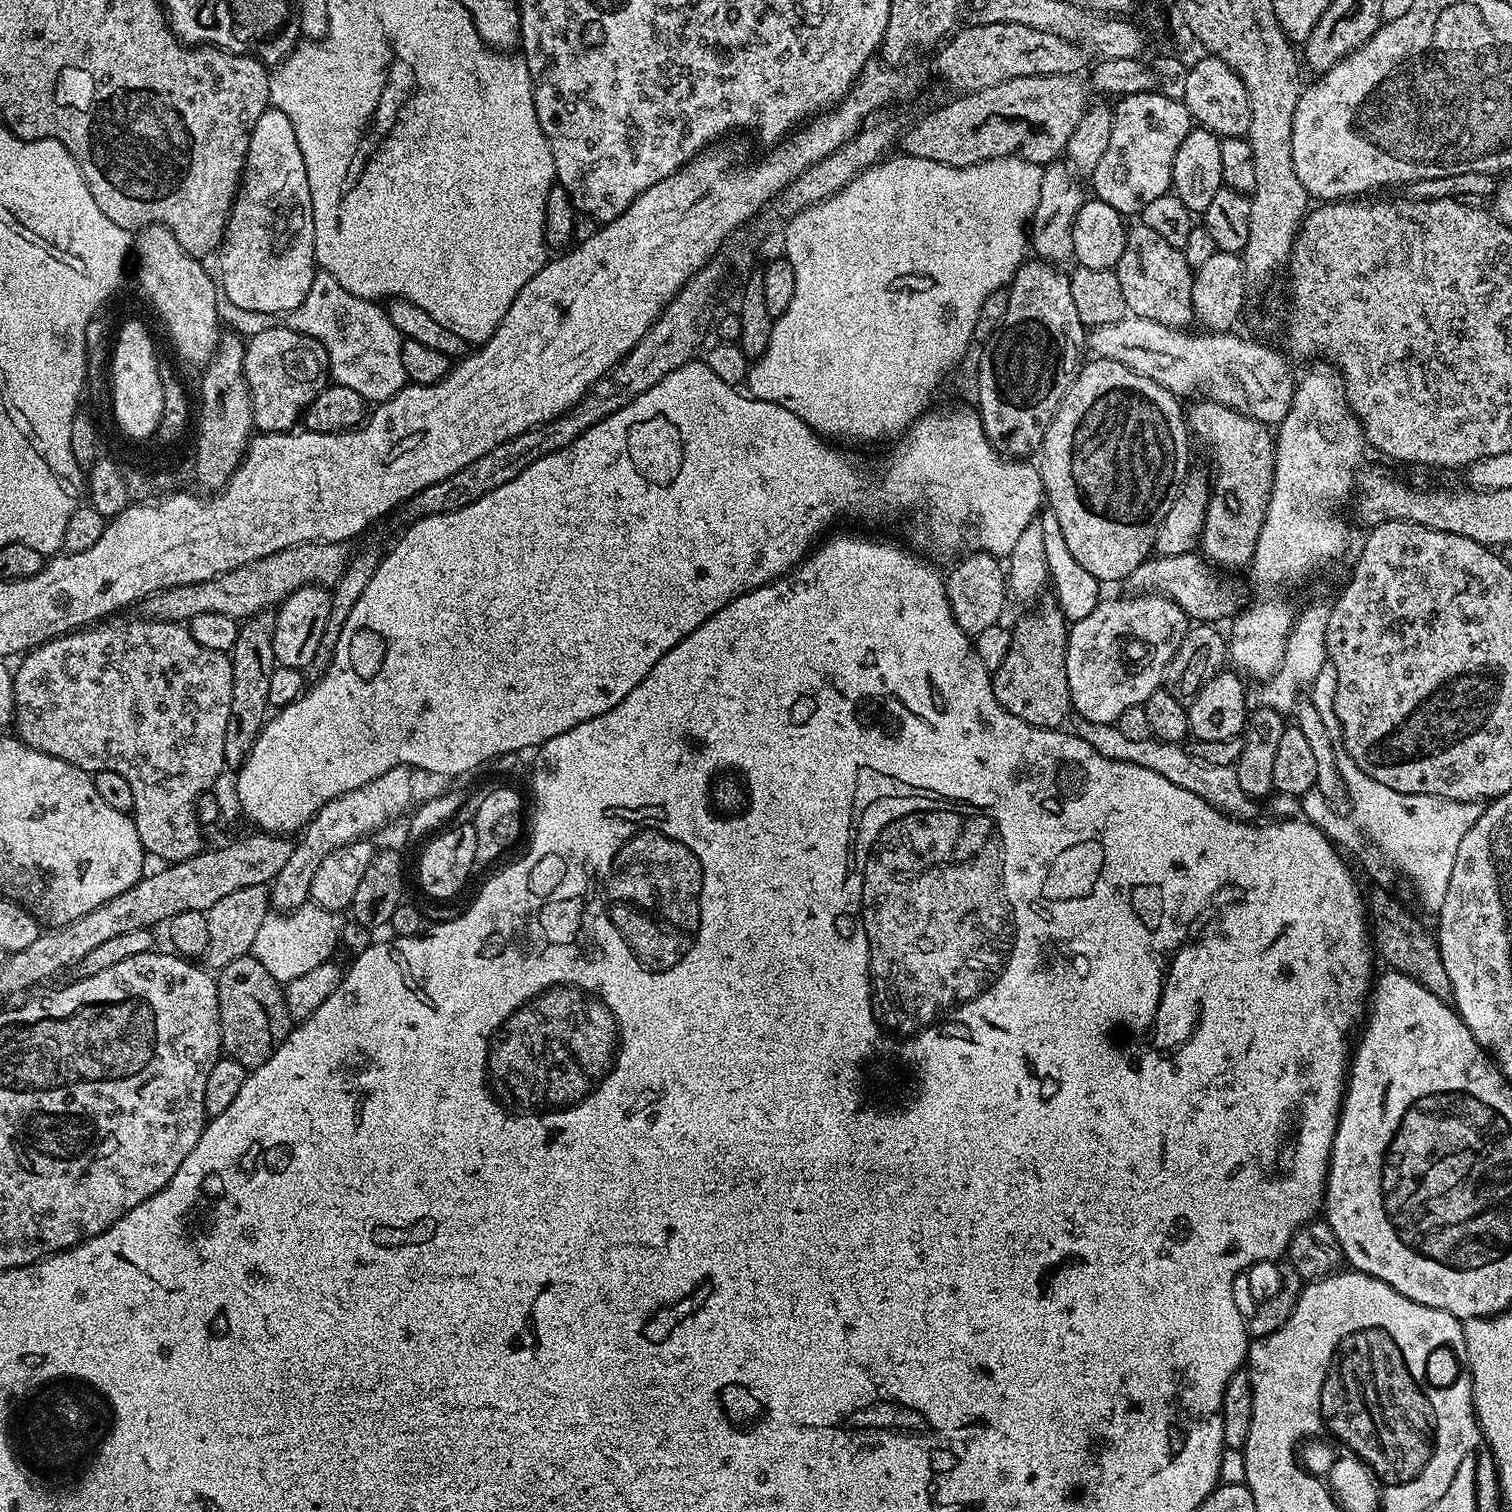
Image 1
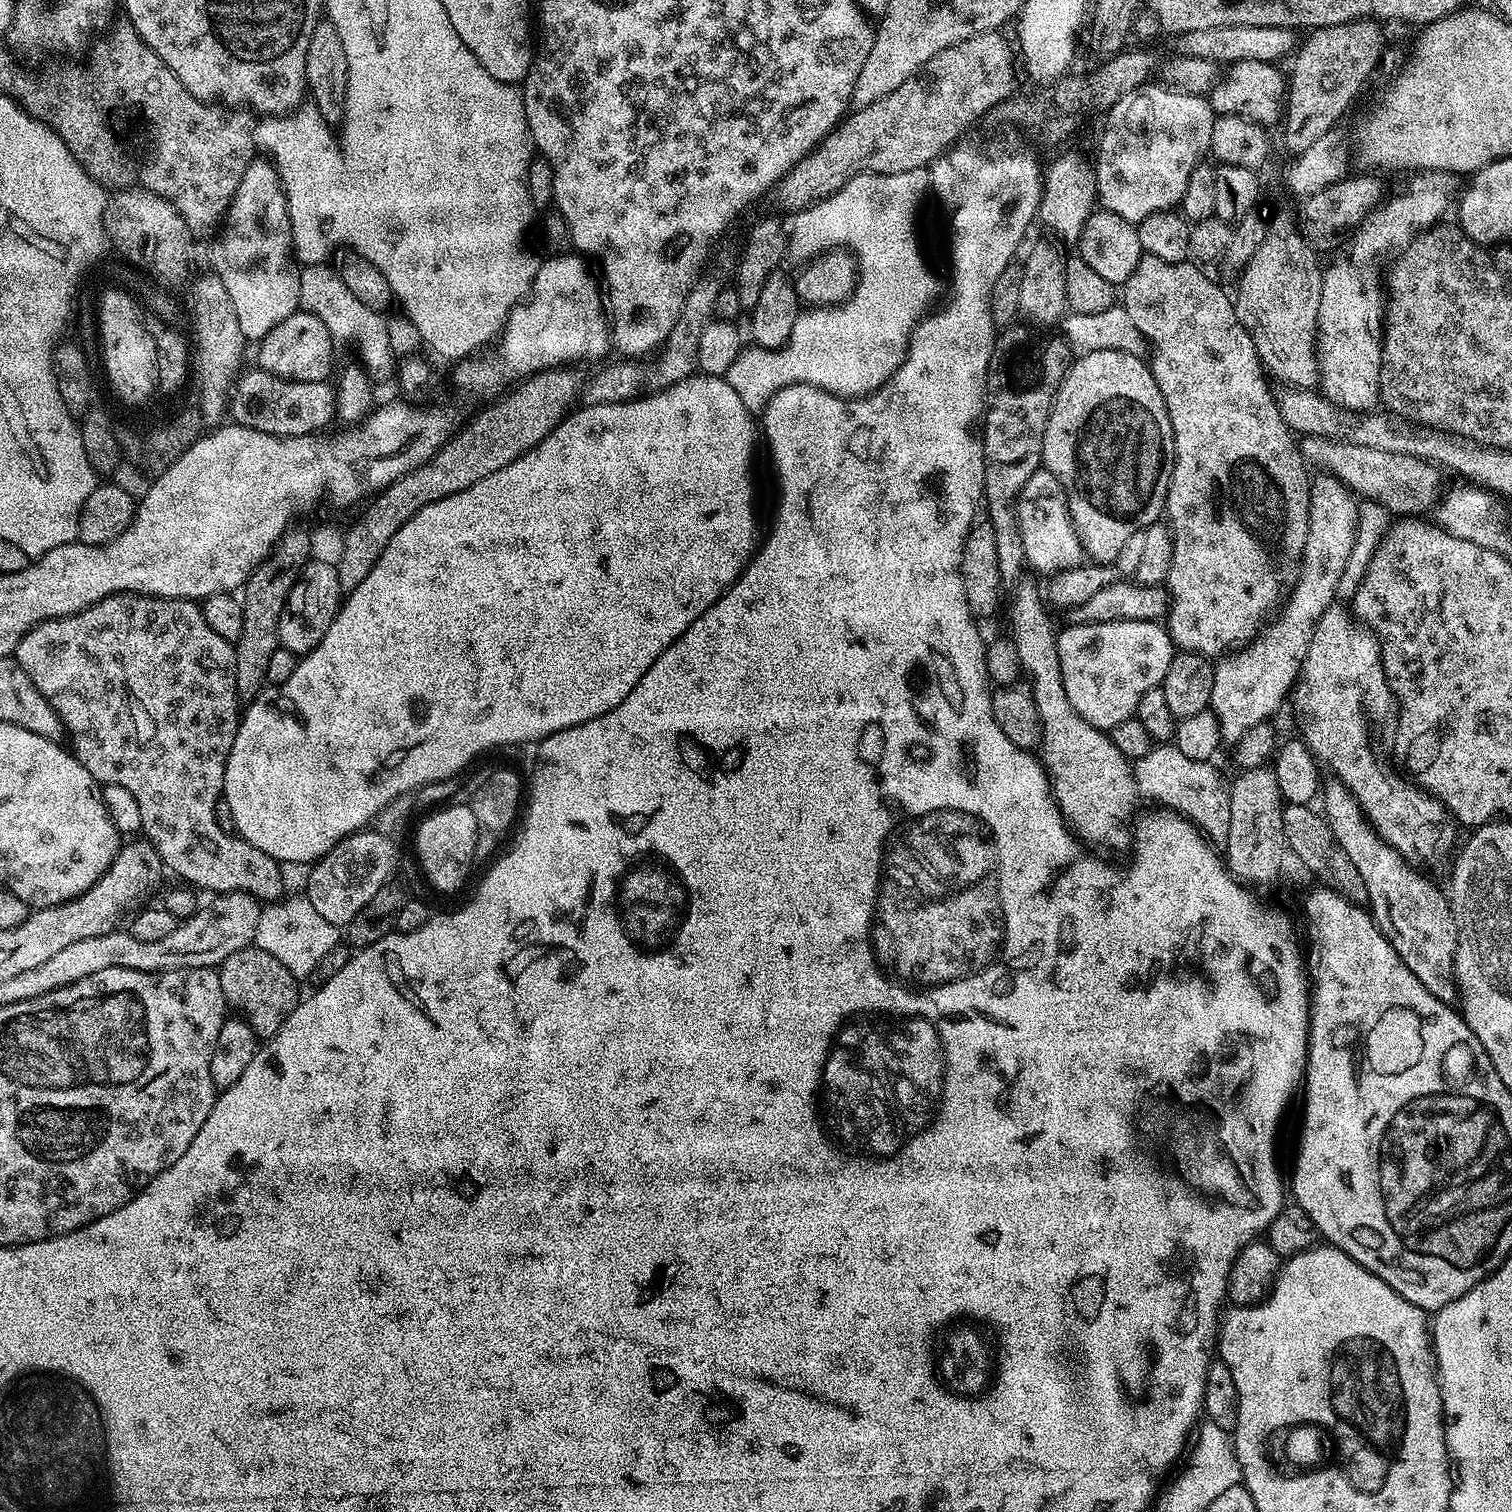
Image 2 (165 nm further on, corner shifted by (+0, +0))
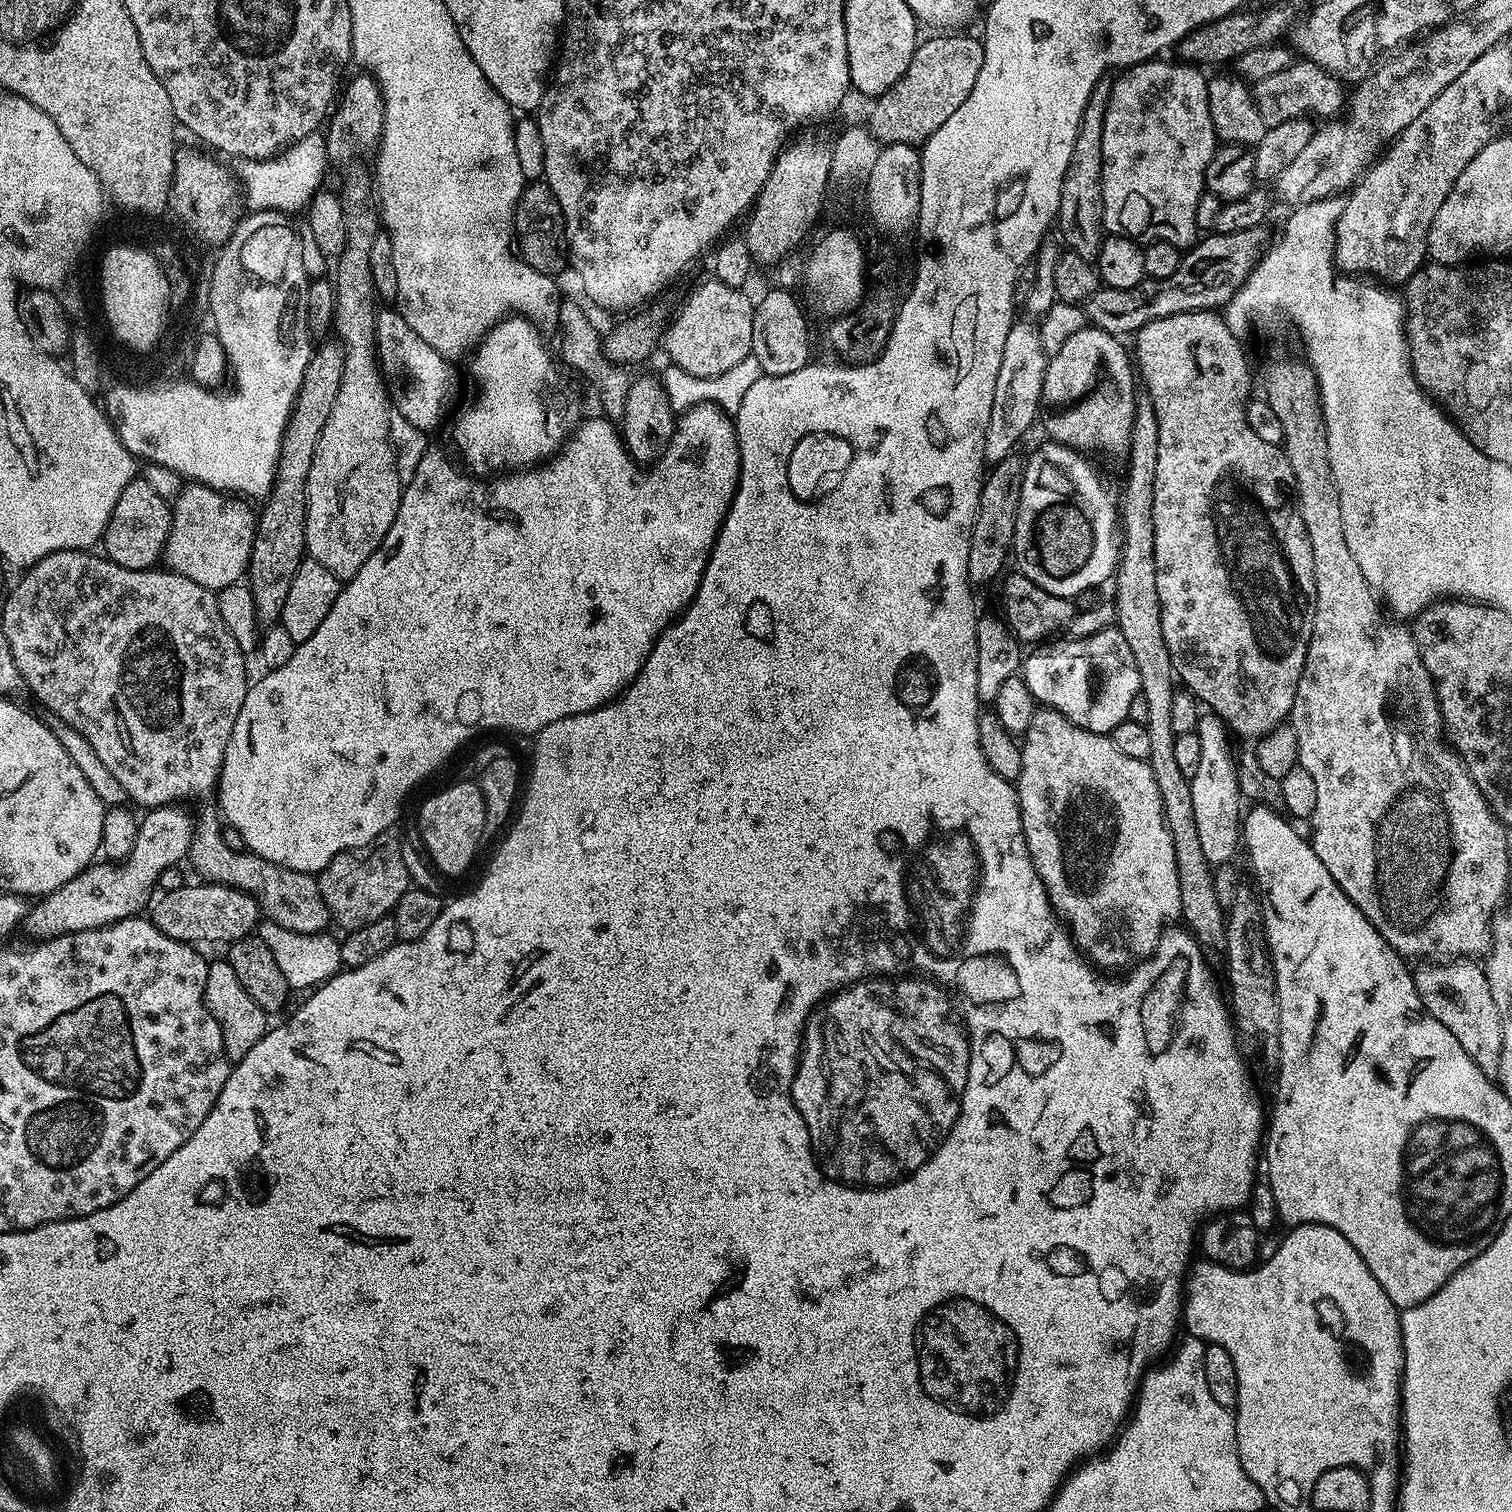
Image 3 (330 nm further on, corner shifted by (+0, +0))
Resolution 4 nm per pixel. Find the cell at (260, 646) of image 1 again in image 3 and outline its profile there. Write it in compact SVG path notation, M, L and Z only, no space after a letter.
M332 338L324 345L317 347L312 353L300 393L296 396L296 405L292 408L292 417L284 431L280 458L276 467L276 480L272 483L272 494L259 509L256 521L256 537L252 547L252 562L246 573L246 583L254 594L254 610L256 620L261 626L271 626L280 619L282 606L286 606L286 593L290 591L290 582L294 582L294 574L300 561L305 559L304 531L306 530L306 486L310 474L310 462L314 462L314 450L318 446L318 438L322 434L322 426L326 426L326 418L330 418L330 410L334 398L338 398L338 390L342 382L344 369L344 347L339 339Z

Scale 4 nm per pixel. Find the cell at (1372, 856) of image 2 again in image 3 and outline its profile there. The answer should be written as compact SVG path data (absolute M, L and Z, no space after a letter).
M1456 958L1451 962L1424 962L1420 969L1415 969L1414 979L1416 981L1416 993L1421 1002L1424 1003L1424 1010L1427 1015L1438 1018L1454 1038L1478 1062L1480 1069L1487 1076L1495 1077L1500 1070L1502 1062L1502 1018L1498 1014L1498 1002L1490 994L1490 982L1483 967L1472 958Z

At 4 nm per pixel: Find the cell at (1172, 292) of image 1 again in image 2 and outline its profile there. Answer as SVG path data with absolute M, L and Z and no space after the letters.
M1141 256L1138 266L1134 266L1134 274L1130 274L1130 278L1122 285L1122 306L1126 314L1130 314L1130 322L1140 331L1141 337L1147 343L1148 340L1152 343L1152 360L1150 359L1152 377L1158 384L1165 410L1168 412L1169 424L1172 427L1172 454L1167 478L1168 496L1164 499L1166 528L1171 533L1172 540L1172 561L1168 566L1166 579L1166 592L1170 597L1166 627L1169 636L1172 637L1173 645L1179 651L1197 652L1199 656L1207 658L1220 658L1256 640L1261 631L1260 623L1272 611L1275 613L1296 587L1300 570L1304 567L1304 551L1308 537L1310 468L1304 455L1300 453L1300 447L1292 430L1282 418L1277 397L1275 395L1272 397L1272 392L1268 389L1269 377L1254 350L1254 342L1250 334L1242 327L1236 316L1233 297L1229 293L1227 296L1202 269L1195 266L1200 267L1192 262L1175 264L1162 262L1162 258Z

